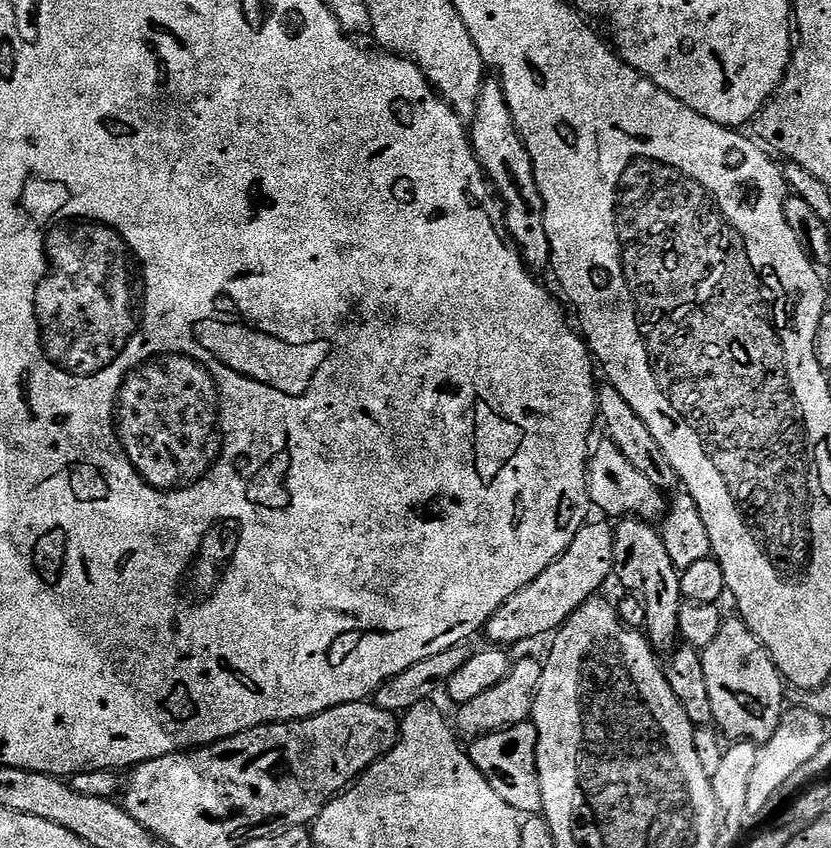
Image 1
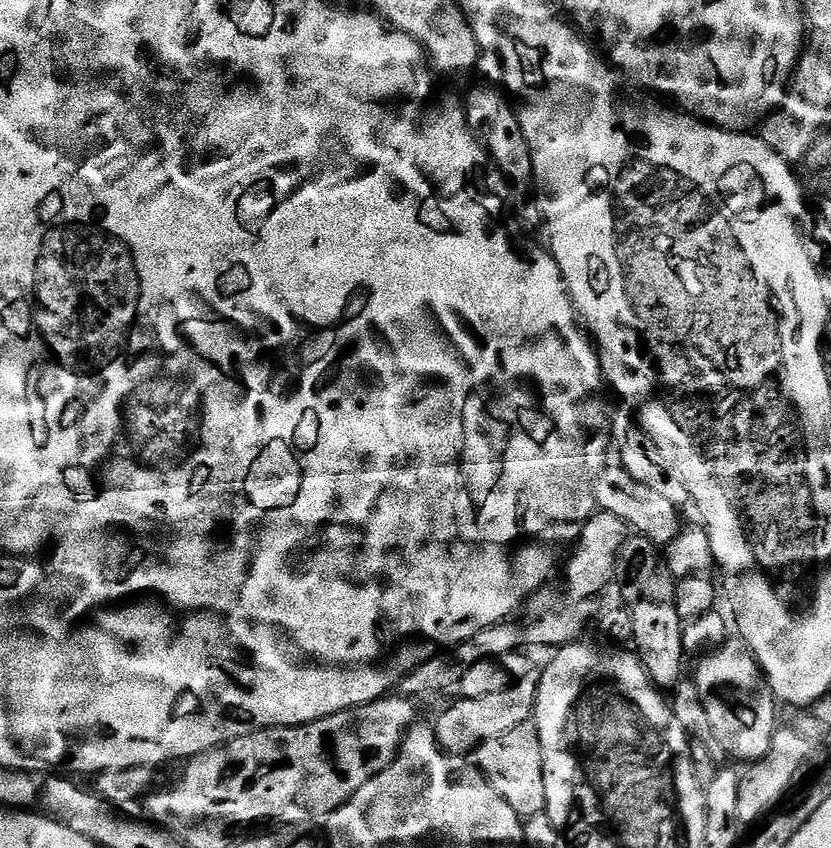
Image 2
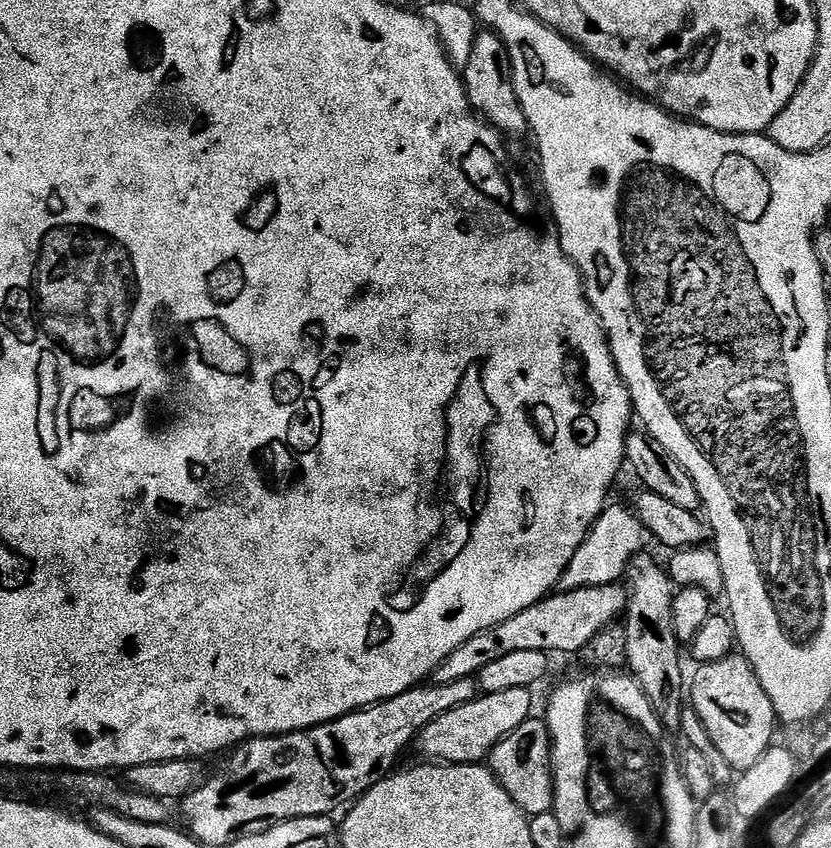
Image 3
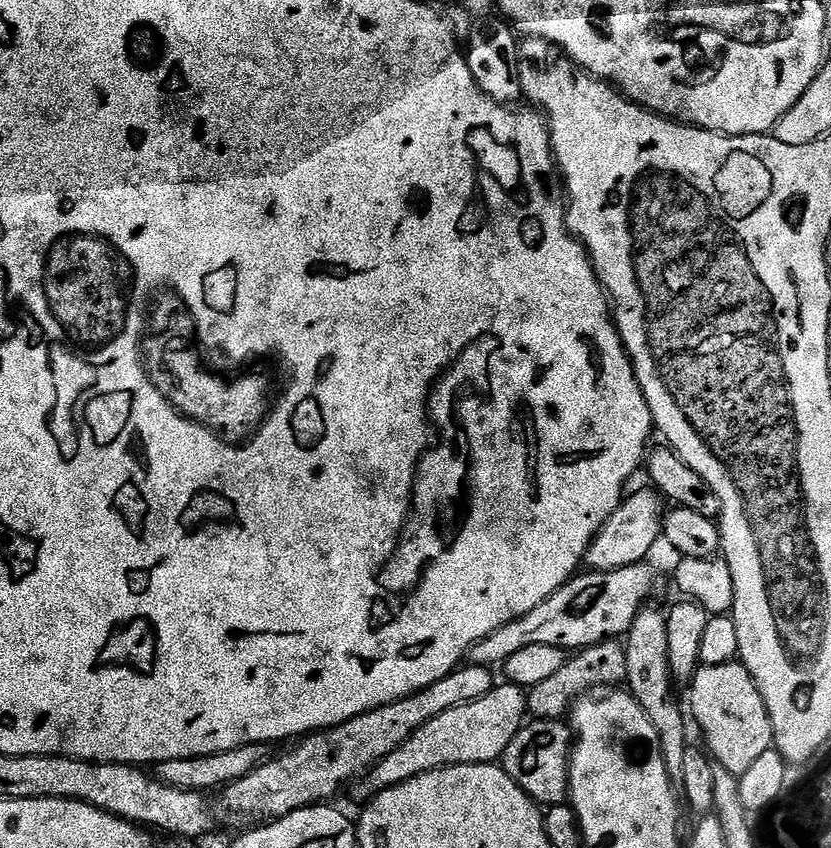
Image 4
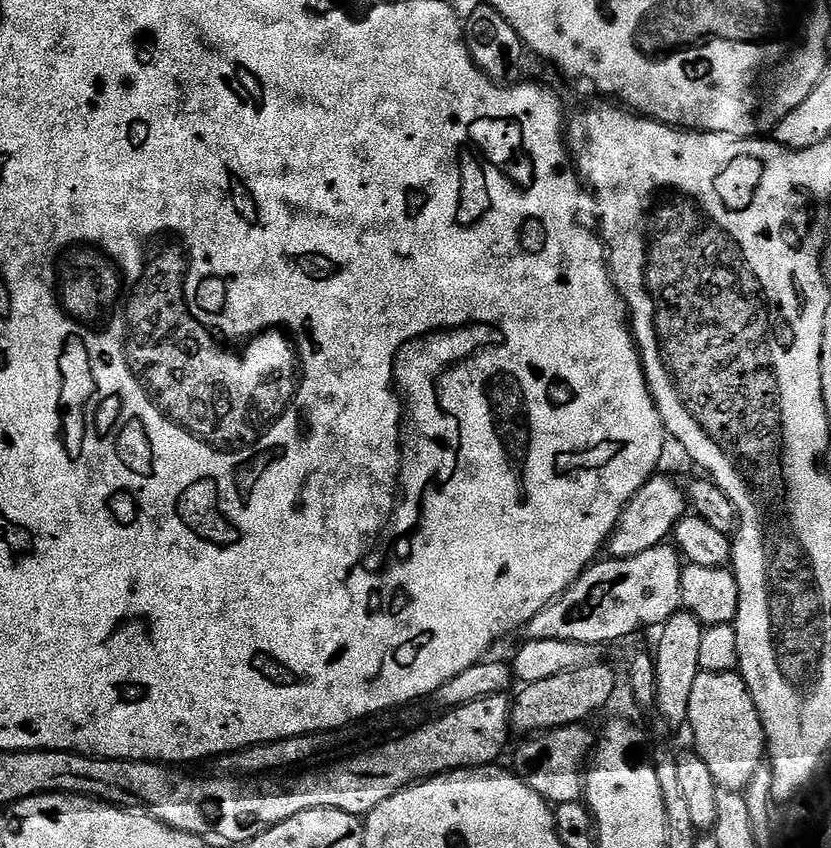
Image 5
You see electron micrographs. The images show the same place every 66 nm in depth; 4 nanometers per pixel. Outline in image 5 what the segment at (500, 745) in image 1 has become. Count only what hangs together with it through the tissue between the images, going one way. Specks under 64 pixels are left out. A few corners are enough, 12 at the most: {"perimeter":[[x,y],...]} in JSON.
{"perimeter":[[588,726],[538,732],[516,775],[549,804],[580,800],[594,752]]}

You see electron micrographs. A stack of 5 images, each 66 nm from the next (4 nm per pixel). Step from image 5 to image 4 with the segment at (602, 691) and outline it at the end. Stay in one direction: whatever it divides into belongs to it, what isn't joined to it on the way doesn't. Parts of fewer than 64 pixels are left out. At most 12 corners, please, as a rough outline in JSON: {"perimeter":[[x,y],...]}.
{"perimeter":[[619,639],[579,649],[527,693],[528,712],[559,720],[595,684],[626,681]]}

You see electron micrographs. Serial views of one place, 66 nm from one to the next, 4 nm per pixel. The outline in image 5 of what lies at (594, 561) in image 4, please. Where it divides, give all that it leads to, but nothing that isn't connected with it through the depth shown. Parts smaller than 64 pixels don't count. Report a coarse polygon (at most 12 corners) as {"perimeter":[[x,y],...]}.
{"perimeter":[[653,476],[608,538],[634,558],[675,533],[689,508],[681,485]]}

